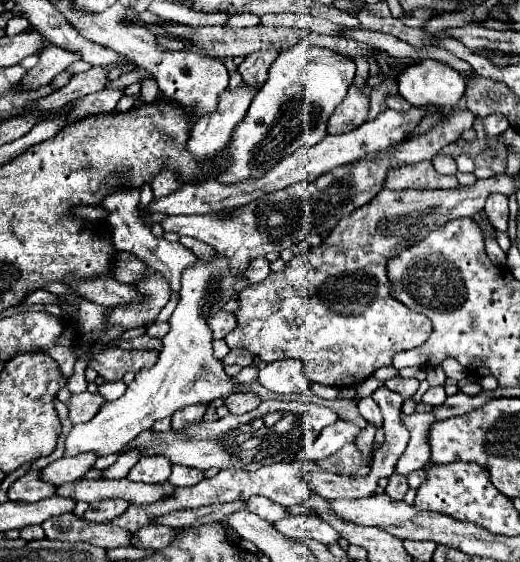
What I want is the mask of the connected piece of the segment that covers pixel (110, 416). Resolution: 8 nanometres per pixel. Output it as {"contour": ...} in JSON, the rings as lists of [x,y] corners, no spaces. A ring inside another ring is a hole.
{"contour":[[[214,254],[210,260],[196,258],[196,264],[184,270],[180,302],[168,320],[170,332],[162,338],[164,350],[160,352],[158,362],[148,370],[140,370],[122,398],[106,402],[90,422],[76,424],[70,430],[64,450],[66,456],[80,452],[96,452],[100,456],[120,452],[138,434],[150,430],[156,420],[168,418],[180,408],[208,404],[216,398],[226,398],[232,392],[240,392],[240,384],[234,382],[224,372],[222,362],[214,358],[212,330],[206,324],[206,320],[222,310],[222,306],[232,298],[234,284],[236,276],[232,276],[228,260],[220,254]]]}

